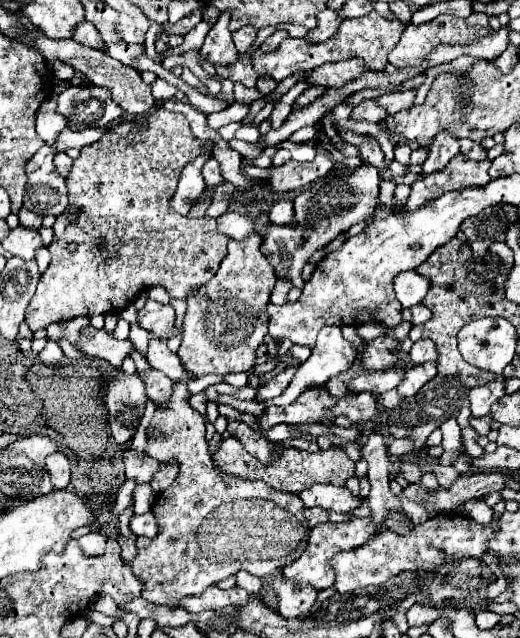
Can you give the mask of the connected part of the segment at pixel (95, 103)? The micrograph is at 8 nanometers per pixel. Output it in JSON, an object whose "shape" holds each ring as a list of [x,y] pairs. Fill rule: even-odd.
{"shape":[[[69,86],[57,98],[57,112],[67,118],[73,130],[109,126],[123,116],[119,104],[113,102],[105,86]]]}

